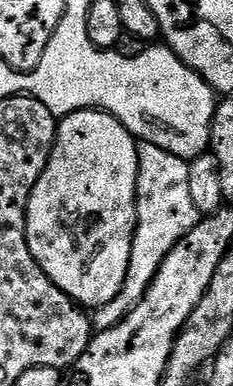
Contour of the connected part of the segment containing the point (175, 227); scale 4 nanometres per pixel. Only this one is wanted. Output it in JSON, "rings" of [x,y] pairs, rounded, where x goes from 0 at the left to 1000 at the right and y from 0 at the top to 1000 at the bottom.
{"rings":[[[597,365],[597,451],[588,453],[588,505],[579,508],[579,617],[554,661],[554,702],[519,754],[468,785],[421,793],[399,811],[412,855],[464,852],[609,775],[622,754],[657,733],[691,681],[760,640],[768,622],[863,570],[863,557],[828,526],[811,495],[811,425],[798,415],[661,378],[657,370]]]}

